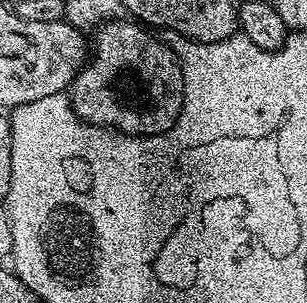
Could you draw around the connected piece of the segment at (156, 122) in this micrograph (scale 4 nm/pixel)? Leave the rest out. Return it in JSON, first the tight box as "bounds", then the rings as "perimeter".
{"bounds":[69,22,182,136],"perimeter":[[[138,22],[120,23],[104,23],[97,29],[98,41],[95,44],[93,41],[92,55],[69,89],[70,103],[74,105],[77,116],[87,124],[97,124],[132,136],[161,136],[173,128],[182,113],[182,67],[178,65],[178,58],[170,45],[165,44],[153,31]]]}

